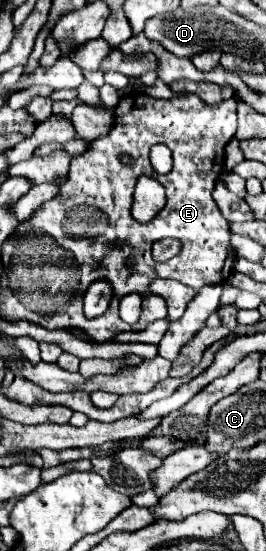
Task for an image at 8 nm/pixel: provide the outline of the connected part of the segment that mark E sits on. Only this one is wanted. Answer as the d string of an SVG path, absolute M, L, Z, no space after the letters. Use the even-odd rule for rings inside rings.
M132 92L132 94L126 94L118 108L114 110L114 126L110 130L110 134L94 140L88 144L88 150L80 156L76 156L70 164L68 178L64 184L60 186L60 196L64 198L64 203L78 204L71 208L67 208L68 216L64 219L66 223L60 222L62 231L63 226L71 226L71 235L65 238L65 235L61 235L61 232L52 236L53 240L60 247L68 250L72 255L82 258L87 258L87 251L91 245L96 242L96 248L98 248L98 256L94 256L94 260L83 260L80 262L80 284L78 286L88 286L92 280L108 280L112 284L112 290L114 290L114 296L112 296L112 302L110 302L110 308L98 316L98 318L92 318L92 320L86 320L86 316L82 314L82 306L80 310L74 310L74 312L64 312L64 318L62 318L62 328L80 328L84 330L90 340L96 340L96 342L108 342L116 332L120 330L132 330L130 324L122 322L120 316L118 316L118 302L122 296L130 294L130 292L138 292L142 294L144 302L142 302L142 320L138 324L150 324L158 318L166 318L168 310L166 310L166 302L164 298L156 296L156 294L150 294L148 292L148 284L154 280L154 278L172 278L172 280L178 280L194 290L200 290L202 286L208 286L208 284L222 284L222 280L226 280L232 272L232 266L236 262L236 252L232 250L230 246L230 228L228 228L228 222L226 218L222 216L222 212L216 208L216 202L212 200L212 188L216 186L216 180L224 168L224 146L230 142L230 138L236 134L236 100L226 100L222 104L216 104L216 106L208 106L204 104L196 94L188 94L184 98L176 98L176 100L156 100L148 94L138 94L138 92ZM152 144L166 144L170 150L172 150L172 158L174 158L174 168L160 176L152 170L150 166L150 160L148 160L148 152L150 152L150 146ZM118 154L134 154L134 164L132 166L122 166L120 160L118 160ZM138 176L152 176L152 178L158 178L163 186L166 186L166 206L158 212L158 216L154 216L148 224L140 224L136 222L132 216L130 216L130 206L132 206L132 192L134 192L134 186L136 186L136 180ZM102 228L108 230L108 234L102 232ZM160 238L180 238L180 242L184 242L180 254L168 262L156 262L150 254L150 244L160 240Z

